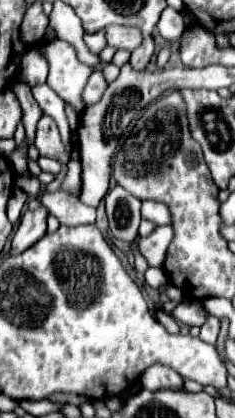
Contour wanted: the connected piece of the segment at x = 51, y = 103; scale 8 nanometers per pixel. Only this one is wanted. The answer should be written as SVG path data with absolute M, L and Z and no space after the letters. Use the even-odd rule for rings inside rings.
M47 84L35 86L35 88L33 88L33 96L35 96L37 104L41 106L41 110L57 122L59 132L61 132L62 142L67 151L71 153L71 130L69 130L69 124L67 124L67 118L65 118L65 112L63 112L63 104L65 104L65 102L63 102Z

